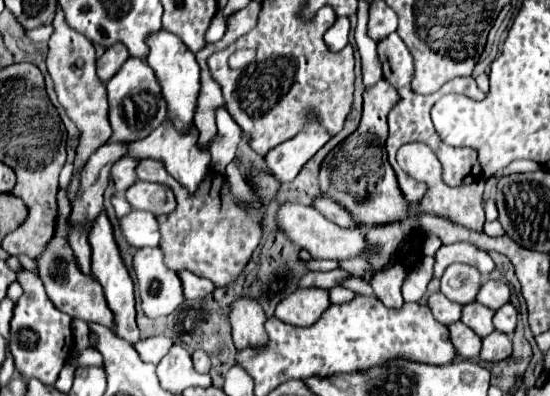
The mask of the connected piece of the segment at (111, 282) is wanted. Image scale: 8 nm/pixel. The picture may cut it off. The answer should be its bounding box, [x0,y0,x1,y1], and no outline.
[89,213,139,345]

